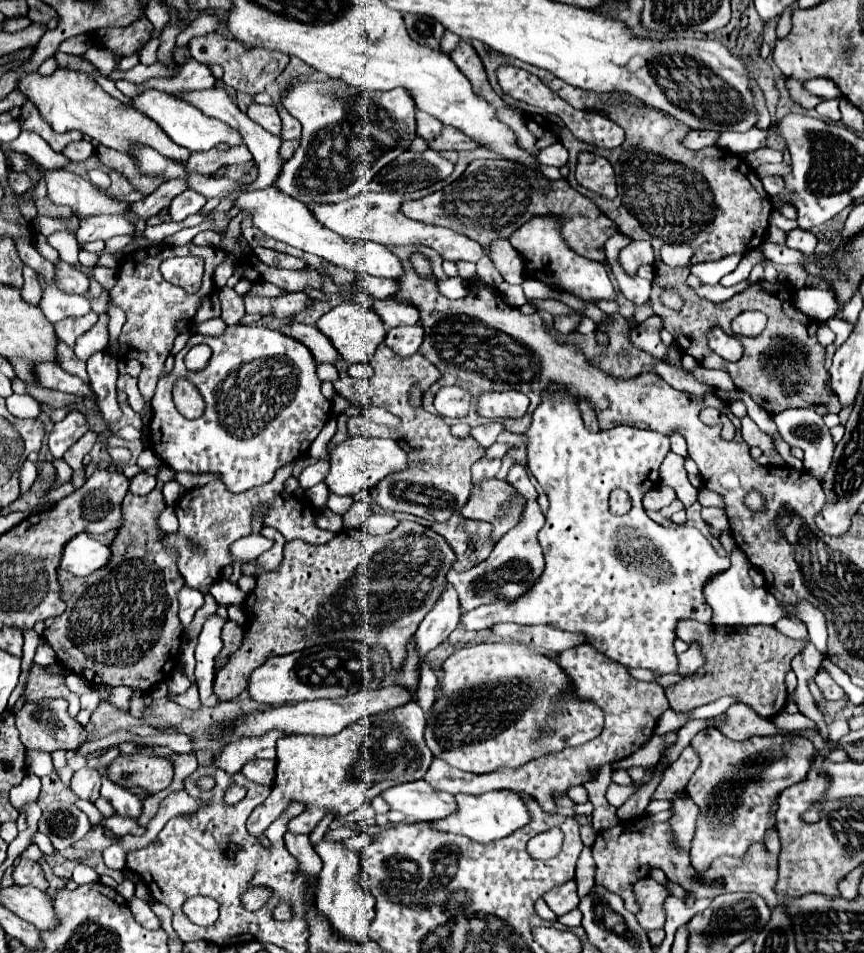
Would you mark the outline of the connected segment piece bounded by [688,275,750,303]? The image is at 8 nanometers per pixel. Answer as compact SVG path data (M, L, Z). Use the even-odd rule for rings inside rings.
M690 275L690 277L688 277L688 283L690 283L690 287L692 287L700 297L710 299L712 303L722 303L722 301L734 297L736 293L742 293L742 291L750 285L748 279L744 279L744 281L740 281L738 285L732 285L732 287L722 287L720 283L716 283L716 285L706 285L706 283L702 283L696 275Z

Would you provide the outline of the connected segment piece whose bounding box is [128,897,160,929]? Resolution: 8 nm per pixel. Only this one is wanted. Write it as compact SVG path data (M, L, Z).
M132 897L132 899L128 901L128 907L130 907L130 911L132 911L134 919L136 919L136 921L138 921L142 927L146 927L146 929L160 927L158 917L152 913L152 909L150 909L150 905L148 905L146 901Z

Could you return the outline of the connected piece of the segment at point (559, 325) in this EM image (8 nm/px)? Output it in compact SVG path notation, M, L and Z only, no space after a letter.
M576 313L576 315L572 315L572 317L556 317L554 329L556 329L558 333L566 335L566 333L570 333L570 331L576 331L578 321L580 321L580 313Z

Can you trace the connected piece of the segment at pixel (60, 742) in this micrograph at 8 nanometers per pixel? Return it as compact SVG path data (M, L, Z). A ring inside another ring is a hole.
M64 697L26 701L14 715L16 715L16 727L20 731L20 741L30 751L54 753L56 749L72 749L88 741L86 727L82 727L68 715L68 701Z

